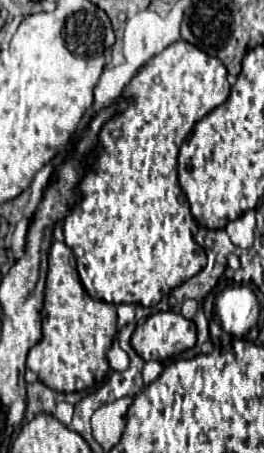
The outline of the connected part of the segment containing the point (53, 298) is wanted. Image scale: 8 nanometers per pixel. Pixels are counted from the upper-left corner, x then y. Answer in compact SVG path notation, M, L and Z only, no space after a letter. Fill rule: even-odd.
M54 241L48 251L42 313L42 339L28 351L28 369L32 369L44 385L62 393L82 391L102 383L110 369L106 353L116 333L116 305L96 301L84 291L74 253L62 241Z

